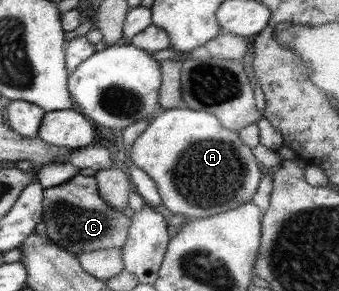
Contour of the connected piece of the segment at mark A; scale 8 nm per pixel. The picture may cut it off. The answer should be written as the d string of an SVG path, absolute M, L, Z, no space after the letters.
M188 107L172 108L153 118L150 125L131 143L130 160L155 182L162 204L172 213L189 218L215 216L250 202L265 175L252 149L240 139L238 131L226 129L211 113Z

